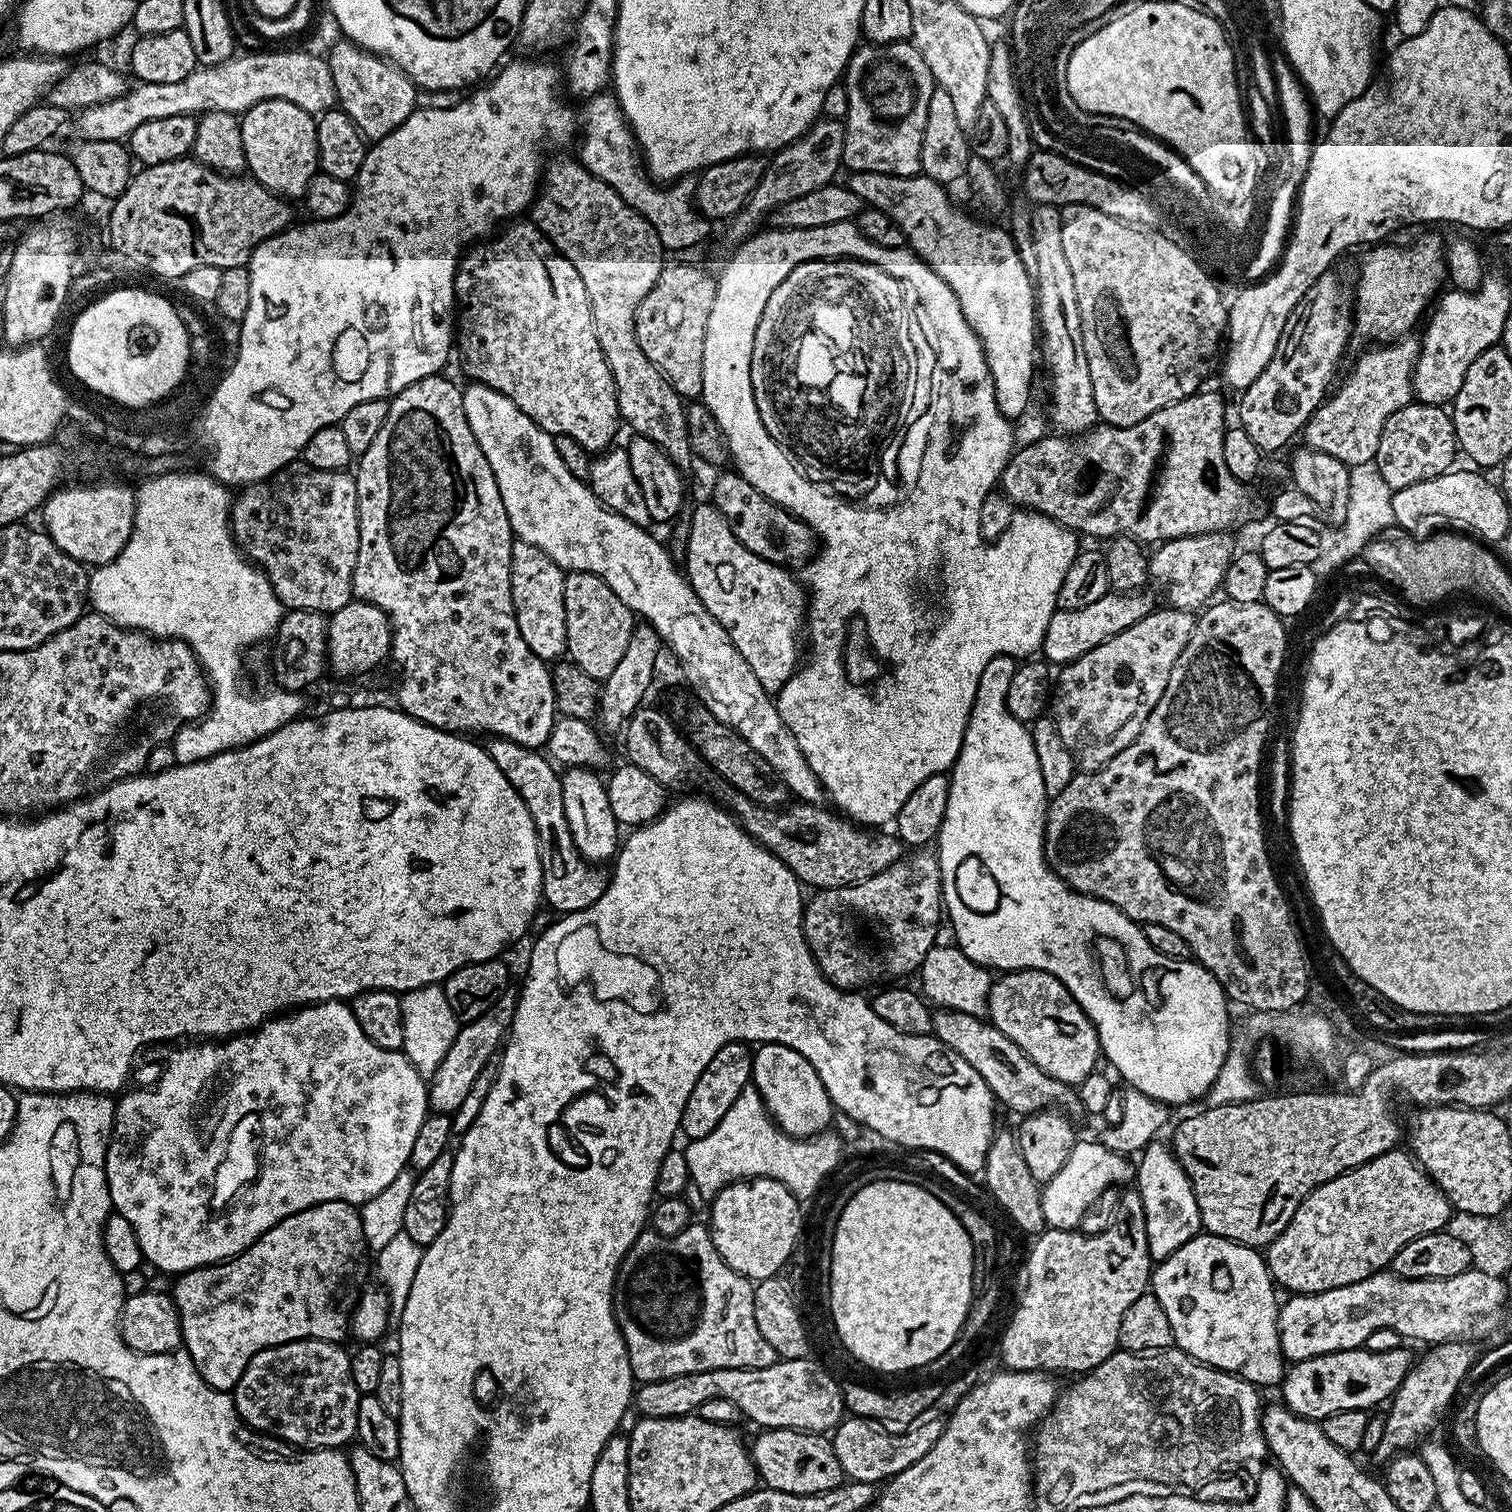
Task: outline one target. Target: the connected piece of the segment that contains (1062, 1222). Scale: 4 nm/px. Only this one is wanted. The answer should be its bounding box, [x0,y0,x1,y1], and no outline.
[1040,1142,1134,1232]

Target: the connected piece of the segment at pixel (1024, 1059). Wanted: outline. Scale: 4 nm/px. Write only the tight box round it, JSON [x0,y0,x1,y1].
[932,1010,1082,1117]

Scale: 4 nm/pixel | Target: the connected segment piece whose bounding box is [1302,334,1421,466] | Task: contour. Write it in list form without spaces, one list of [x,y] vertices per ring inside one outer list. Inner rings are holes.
[[[1412,334],[1401,336],[1395,342],[1388,342],[1383,346],[1372,346],[1369,347],[1372,348],[1369,352],[1362,353],[1357,358],[1356,365],[1353,366],[1352,373],[1348,376],[1348,381],[1337,392],[1335,389],[1304,425],[1302,429],[1303,443],[1309,448],[1317,448],[1330,454],[1349,466],[1371,465],[1376,459],[1378,442],[1382,442],[1382,430],[1386,426],[1390,414],[1413,403],[1412,372],[1416,368],[1416,359],[1420,356],[1421,346],[1421,341],[1417,337],[1415,340],[1414,337],[1415,335]]]

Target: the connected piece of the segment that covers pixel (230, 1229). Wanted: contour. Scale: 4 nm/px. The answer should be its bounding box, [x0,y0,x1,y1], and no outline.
[104,1000,430,1274]

